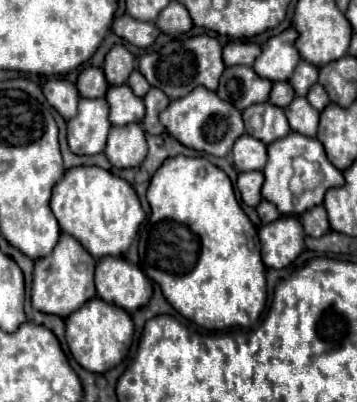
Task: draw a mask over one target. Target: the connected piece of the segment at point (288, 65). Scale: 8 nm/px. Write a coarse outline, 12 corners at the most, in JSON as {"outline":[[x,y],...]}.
{"outline":[[296,28],[262,44],[252,66],[272,82],[288,80],[300,60]]}

